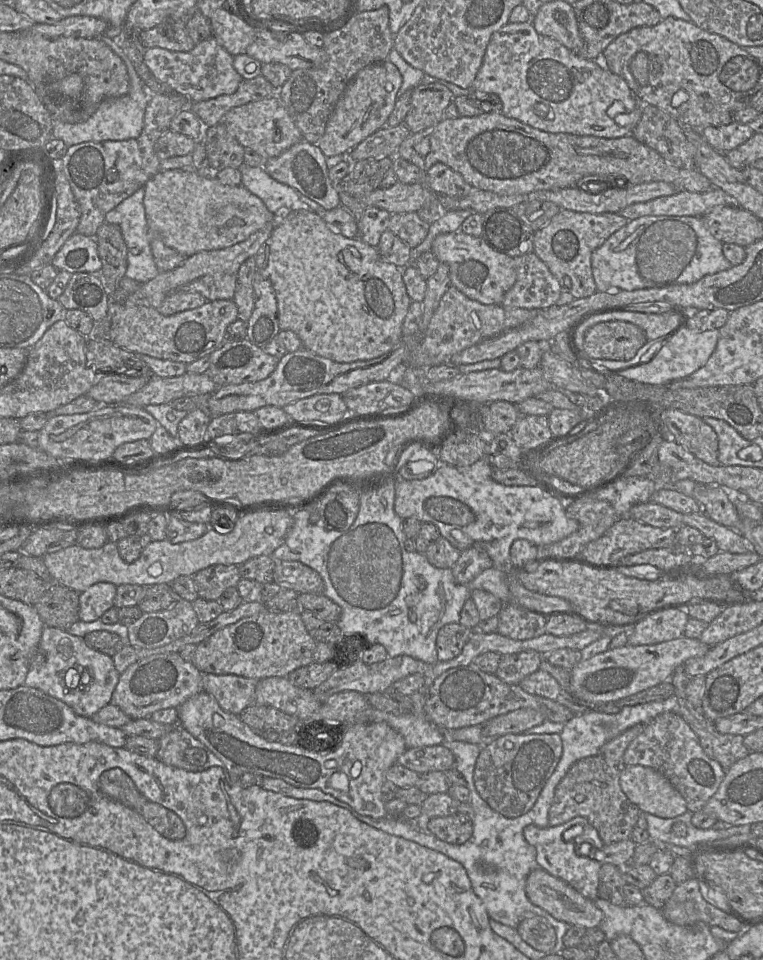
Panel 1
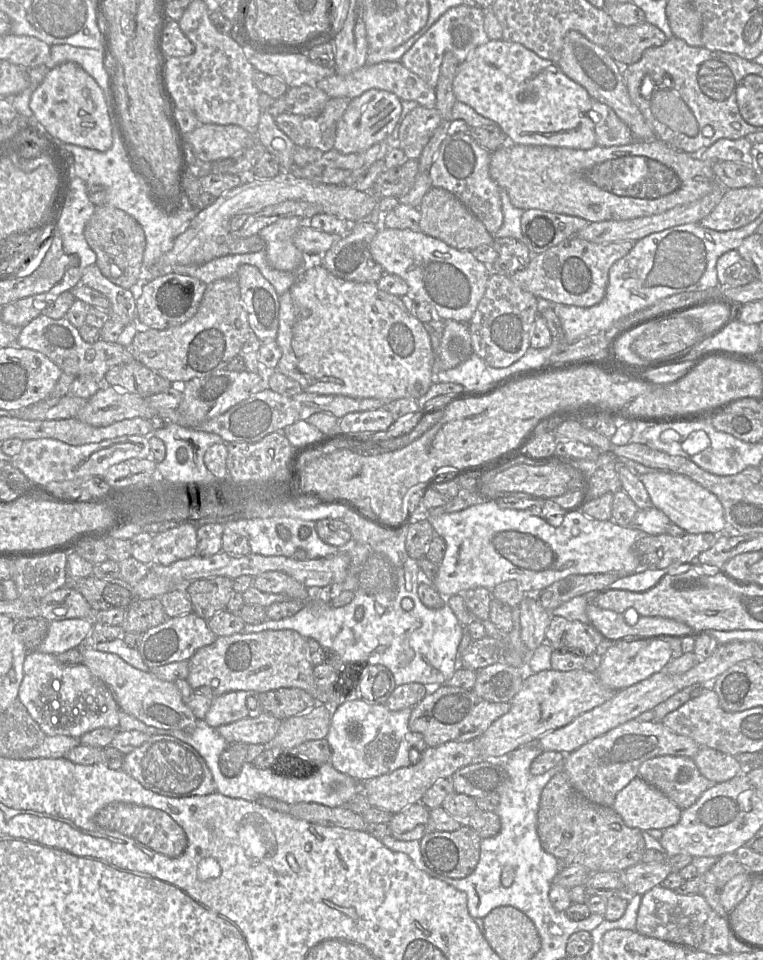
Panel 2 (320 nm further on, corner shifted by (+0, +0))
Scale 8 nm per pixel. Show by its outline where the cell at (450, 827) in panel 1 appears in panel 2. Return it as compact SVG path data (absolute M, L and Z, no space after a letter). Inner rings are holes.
M465 822L454 831L430 831L419 842L424 863L438 874L434 877L465 878L480 858L481 837Z

